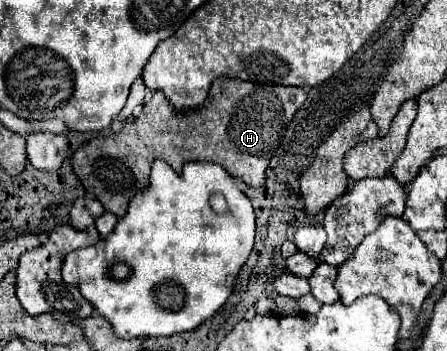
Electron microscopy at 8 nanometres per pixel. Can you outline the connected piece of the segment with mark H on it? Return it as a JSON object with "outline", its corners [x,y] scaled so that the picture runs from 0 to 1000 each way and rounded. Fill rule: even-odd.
{"outline":[[[492,219],[474,236],[470,276],[447,311],[407,322],[362,288],[362,299],[304,333],[291,350],[291,373],[188,407],[166,436],[161,470],[192,544],[224,567],[233,595],[260,618],[273,618],[291,567],[331,533],[336,476],[349,453],[371,459],[394,493],[421,459],[479,459],[550,527],[586,533],[595,476],[631,407],[644,350],[680,288],[685,265],[671,248],[532,236],[532,225]]]}

